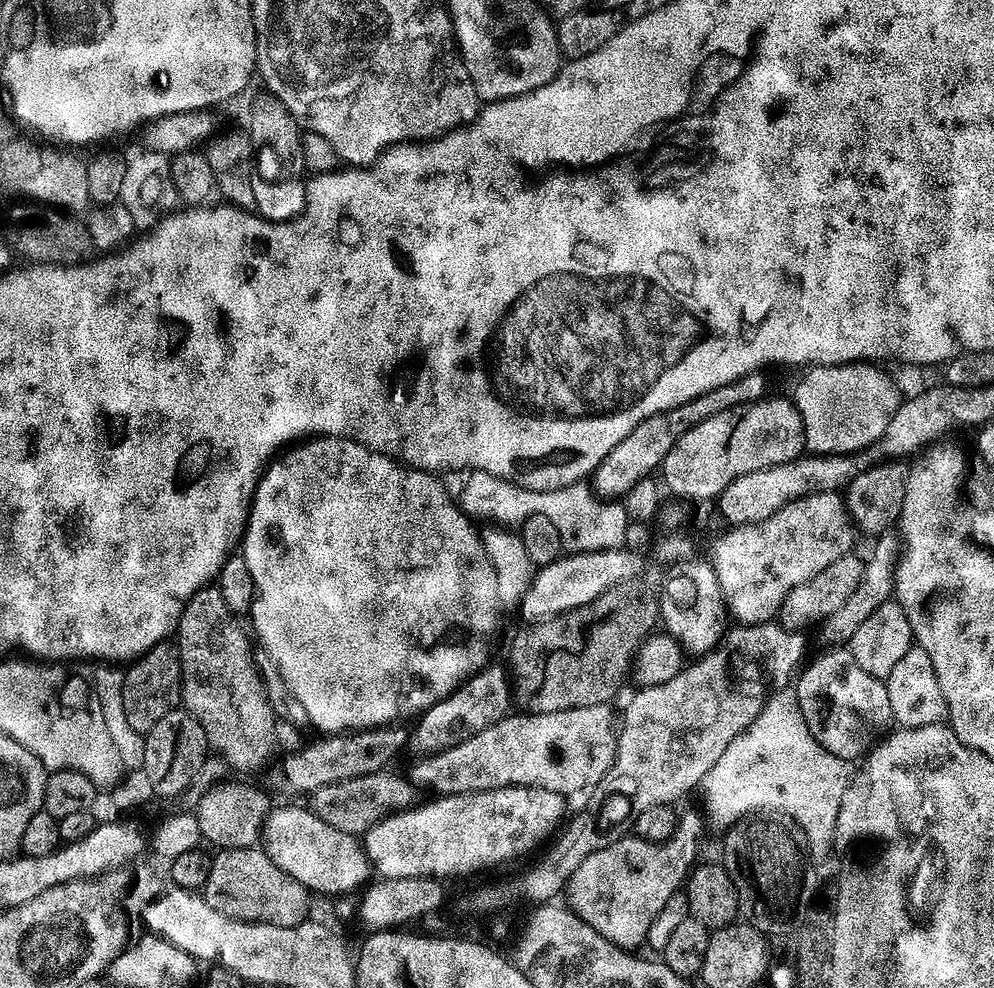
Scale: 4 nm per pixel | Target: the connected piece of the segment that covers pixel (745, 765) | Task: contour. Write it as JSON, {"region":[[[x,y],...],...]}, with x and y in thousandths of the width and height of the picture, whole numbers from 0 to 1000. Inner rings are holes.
{"region":[[[774,703],[771,720],[759,727],[752,738],[743,741],[706,790],[711,833],[731,840],[762,820],[791,824],[807,840],[813,854],[813,865],[825,872],[842,853],[843,816],[855,788],[854,770],[835,763],[815,743],[805,726],[800,703]]]}

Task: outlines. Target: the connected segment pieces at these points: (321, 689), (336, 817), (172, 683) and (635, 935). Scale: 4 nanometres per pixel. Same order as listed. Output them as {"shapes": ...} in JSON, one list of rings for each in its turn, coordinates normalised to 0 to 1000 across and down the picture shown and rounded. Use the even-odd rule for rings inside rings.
{"shapes":[[[[320,441],[320,442],[317,442],[317,443],[310,443],[310,444],[307,444],[307,445],[306,445],[306,446],[305,446],[305,447],[302,447],[302,448],[299,448],[299,449],[298,449],[298,450],[297,450],[297,451],[294,451],[294,452],[291,452],[291,453],[290,453],[290,454],[289,454],[289,456],[287,456],[287,457],[286,457],[286,459],[285,459],[285,460],[282,460],[282,461],[279,461],[279,462],[278,462],[278,463],[277,463],[277,465],[275,465],[275,466],[274,466],[274,467],[273,467],[273,469],[271,469],[271,471],[270,471],[270,473],[269,473],[269,474],[267,474],[267,475],[266,475],[266,477],[265,477],[265,479],[264,479],[264,481],[263,481],[263,483],[262,483],[262,487],[261,487],[261,488],[260,488],[260,489],[259,489],[259,490],[258,490],[258,499],[257,499],[257,500],[256,500],[256,501],[254,501],[254,512],[253,512],[253,514],[251,514],[251,516],[249,516],[249,530],[248,530],[248,532],[247,532],[247,533],[246,533],[246,534],[245,534],[245,546],[244,546],[244,548],[243,548],[243,562],[244,562],[244,565],[245,565],[245,568],[246,568],[246,569],[247,569],[247,573],[252,573],[252,585],[256,585],[256,593],[257,593],[257,594],[258,594],[258,604],[257,604],[257,605],[256,605],[256,609],[255,609],[255,610],[254,610],[254,618],[253,618],[253,620],[252,620],[252,627],[254,627],[254,636],[255,636],[255,637],[254,637],[254,636],[253,636],[253,639],[254,639],[254,640],[255,640],[255,641],[256,641],[256,644],[257,644],[257,640],[256,640],[256,639],[258,639],[258,644],[259,644],[259,645],[258,645],[258,644],[257,644],[257,647],[258,647],[258,648],[259,648],[259,649],[260,649],[260,652],[261,652],[261,648],[260,648],[260,647],[262,647],[262,652],[263,652],[263,654],[264,654],[264,655],[266,655],[266,656],[267,656],[267,658],[268,658],[268,659],[270,659],[270,664],[271,664],[271,666],[272,666],[272,667],[274,667],[274,672],[275,672],[275,674],[276,674],[276,675],[278,675],[278,677],[276,677],[276,680],[277,680],[277,683],[279,683],[279,684],[283,684],[283,685],[284,685],[284,687],[286,687],[286,690],[287,690],[287,692],[288,692],[288,694],[290,694],[290,695],[291,695],[291,696],[292,696],[292,699],[293,699],[293,701],[295,701],[295,702],[296,702],[296,705],[297,705],[297,706],[300,706],[300,710],[301,710],[301,711],[304,711],[304,714],[305,714],[305,718],[307,718],[307,719],[308,719],[308,722],[310,722],[310,723],[311,723],[311,731],[312,731],[312,734],[313,734],[313,736],[314,736],[314,737],[315,737],[315,738],[317,738],[317,737],[323,737],[323,739],[324,739],[324,740],[323,740],[323,742],[326,742],[326,743],[345,743],[345,742],[348,742],[348,741],[360,741],[360,740],[363,740],[363,739],[369,739],[369,738],[372,738],[372,737],[384,737],[384,736],[387,736],[387,735],[394,735],[394,734],[397,734],[397,733],[398,733],[398,732],[399,732],[399,731],[402,731],[402,730],[398,730],[398,729],[406,729],[406,728],[408,728],[408,727],[409,727],[409,725],[414,725],[414,726],[413,726],[413,727],[419,727],[419,726],[422,726],[422,724],[423,724],[423,722],[424,722],[424,721],[427,721],[427,720],[428,720],[428,719],[430,719],[430,718],[431,718],[431,717],[435,717],[435,716],[436,716],[436,715],[438,715],[438,713],[440,713],[440,712],[441,712],[441,711],[442,711],[442,710],[443,710],[443,709],[444,709],[444,707],[445,707],[445,706],[449,706],[449,705],[450,705],[450,704],[452,704],[452,702],[453,702],[453,701],[455,701],[455,699],[457,699],[457,697],[458,697],[458,696],[462,696],[462,695],[463,695],[463,693],[464,693],[464,692],[466,692],[466,691],[467,691],[467,689],[468,689],[468,688],[471,688],[471,687],[472,687],[472,686],[474,686],[474,684],[476,684],[476,682],[478,682],[478,680],[482,680],[482,679],[483,679],[483,677],[484,677],[484,676],[486,676],[486,675],[488,675],[488,673],[490,673],[490,672],[491,672],[491,671],[492,671],[492,668],[491,668],[491,663],[493,663],[493,662],[494,662],[494,660],[495,660],[495,643],[497,643],[497,642],[498,642],[498,640],[499,640],[499,635],[501,635],[501,634],[502,634],[502,632],[503,632],[503,622],[505,622],[505,616],[504,616],[504,614],[503,614],[503,610],[502,610],[502,609],[501,609],[501,589],[500,589],[500,588],[498,588],[498,586],[497,586],[497,573],[493,573],[493,565],[492,565],[492,564],[491,564],[491,562],[490,562],[490,561],[489,561],[489,557],[488,557],[488,556],[487,556],[487,548],[486,548],[486,546],[485,546],[485,543],[484,543],[484,539],[483,539],[483,538],[482,538],[482,537],[481,537],[481,536],[480,536],[480,538],[479,538],[479,536],[478,536],[478,534],[477,534],[477,533],[479,533],[479,532],[478,532],[478,531],[477,531],[477,530],[476,530],[476,527],[475,527],[475,526],[474,526],[474,525],[473,525],[473,524],[472,524],[472,522],[471,522],[471,521],[470,521],[470,520],[469,520],[469,519],[467,519],[467,518],[466,518],[466,516],[465,516],[465,515],[464,515],[464,514],[463,514],[463,511],[462,511],[462,509],[460,509],[460,507],[459,507],[459,506],[458,506],[458,505],[457,505],[457,502],[456,502],[456,499],[455,499],[455,502],[454,502],[454,500],[453,500],[453,499],[451,499],[451,498],[450,498],[450,496],[449,496],[449,495],[447,495],[447,490],[446,490],[446,488],[445,488],[445,487],[443,487],[443,486],[446,486],[446,485],[444,485],[444,483],[443,483],[443,482],[442,482],[442,481],[439,481],[439,480],[436,480],[436,479],[434,479],[434,478],[426,478],[426,477],[425,477],[425,475],[423,475],[423,474],[411,474],[411,473],[409,473],[409,472],[407,472],[407,471],[405,471],[405,470],[403,470],[403,469],[402,469],[402,467],[400,467],[400,466],[396,466],[396,465],[394,465],[394,463],[392,463],[392,462],[386,462],[386,461],[384,461],[384,460],[383,460],[383,457],[373,457],[373,455],[372,455],[372,454],[370,454],[370,453],[369,453],[369,452],[368,452],[368,451],[364,451],[364,450],[363,450],[363,449],[361,449],[361,448],[360,448],[360,447],[356,447],[356,446],[355,446],[355,445],[348,445],[348,444],[346,444],[346,442],[344,442],[344,441]]],[[[395,779],[364,783],[360,787],[348,787],[340,791],[332,791],[319,802],[313,803],[312,817],[314,823],[324,832],[336,836],[336,840],[344,840],[359,848],[365,847],[382,830],[388,829],[396,822],[404,822],[420,813],[420,795],[409,784],[401,785]]],[[[172,651],[156,652],[147,662],[138,668],[132,669],[125,680],[125,693],[123,694],[123,715],[127,719],[127,728],[135,739],[148,743],[152,737],[159,735],[167,723],[178,720],[182,716],[181,691],[181,665]]],[[[694,822],[685,825],[673,850],[656,854],[653,850],[629,848],[614,852],[606,860],[598,860],[577,885],[573,885],[569,898],[570,918],[586,933],[598,937],[606,949],[624,960],[640,962],[652,950],[654,933],[662,929],[662,921],[670,917],[670,909],[689,894],[694,880],[701,873],[700,849],[708,837]]]]}

